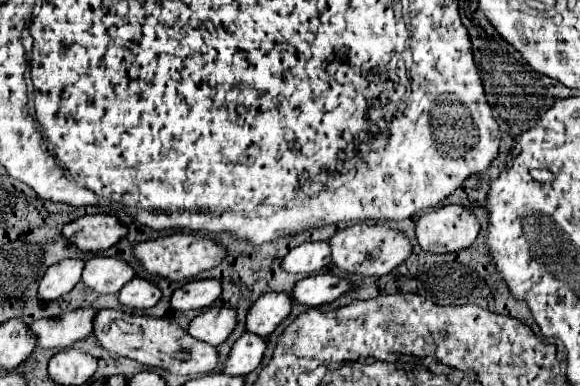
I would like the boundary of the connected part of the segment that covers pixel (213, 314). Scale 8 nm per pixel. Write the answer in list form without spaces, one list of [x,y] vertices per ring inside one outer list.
[[[210,307],[202,315],[194,317],[188,333],[204,343],[212,343],[218,347],[226,341],[226,337],[232,333],[236,325],[236,313],[230,307]]]

